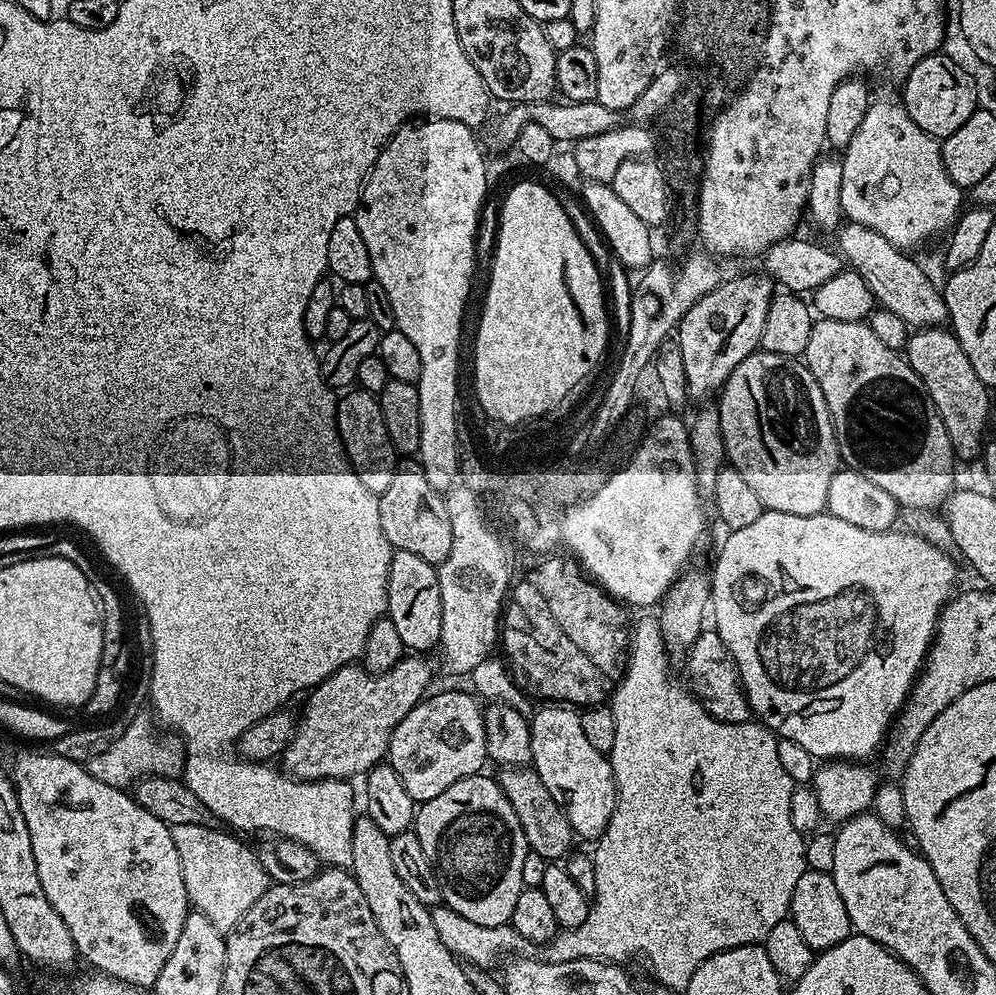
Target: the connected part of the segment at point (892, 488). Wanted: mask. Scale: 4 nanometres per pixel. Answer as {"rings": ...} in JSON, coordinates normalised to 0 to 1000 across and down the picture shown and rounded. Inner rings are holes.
{"rings":[[[823,320],[815,327],[813,344],[809,344],[805,364],[811,369],[813,376],[817,376],[829,400],[831,415],[843,449],[844,463],[850,469],[861,472],[861,476],[873,480],[873,484],[886,488],[886,492],[890,492],[890,496],[894,496],[909,512],[943,512],[958,490],[956,445],[926,380],[918,376],[911,361],[903,353],[890,348],[870,325]]]}

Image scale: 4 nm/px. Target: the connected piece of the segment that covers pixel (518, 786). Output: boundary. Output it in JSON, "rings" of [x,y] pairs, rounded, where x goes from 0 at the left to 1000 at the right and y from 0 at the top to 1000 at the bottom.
{"rings":[[[533,770],[525,772],[506,772],[500,780],[500,787],[508,802],[512,802],[512,810],[516,810],[516,818],[520,818],[520,826],[524,826],[524,834],[528,838],[531,853],[539,856],[549,866],[562,866],[575,855],[576,837],[568,818],[552,802],[552,794],[540,782],[538,773]]]}

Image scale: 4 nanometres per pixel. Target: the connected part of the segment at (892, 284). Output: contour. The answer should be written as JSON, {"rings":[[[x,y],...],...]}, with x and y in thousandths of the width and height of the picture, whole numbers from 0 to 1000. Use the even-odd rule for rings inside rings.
{"rings":[[[848,224],[838,238],[838,248],[848,264],[870,284],[879,303],[916,330],[943,329],[952,322],[945,290],[936,283],[929,271],[886,235],[864,225]]]}

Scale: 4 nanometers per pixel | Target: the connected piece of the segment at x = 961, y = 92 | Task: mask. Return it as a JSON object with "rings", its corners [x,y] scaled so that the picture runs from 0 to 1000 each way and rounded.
{"rings":[[[937,54],[926,58],[912,75],[907,77],[908,97],[906,104],[912,113],[912,118],[930,135],[947,139],[958,135],[974,115],[978,115],[982,108],[980,102],[980,84],[976,76],[960,60],[955,60],[949,54]]]}

